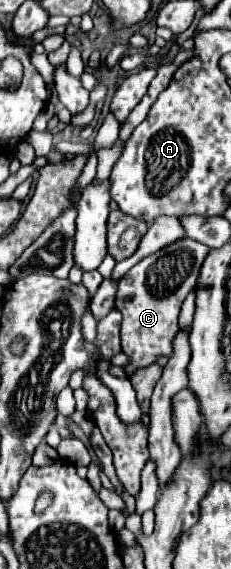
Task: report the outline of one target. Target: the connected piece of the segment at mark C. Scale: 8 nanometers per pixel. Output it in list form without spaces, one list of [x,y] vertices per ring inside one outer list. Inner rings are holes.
[[[185,236],[159,252],[143,258],[137,262],[117,284],[115,294],[115,308],[123,314],[121,324],[121,350],[129,358],[129,364],[123,366],[125,374],[131,376],[135,370],[151,366],[157,362],[159,356],[171,356],[173,352],[173,338],[179,332],[177,316],[181,310],[183,300],[193,290],[199,268],[207,256],[209,248],[193,238]],[[149,278],[151,286],[149,286]]]

